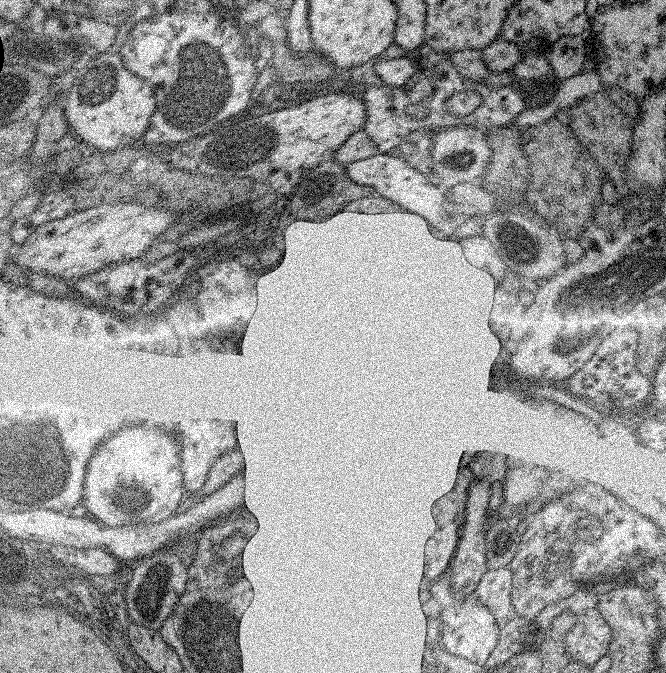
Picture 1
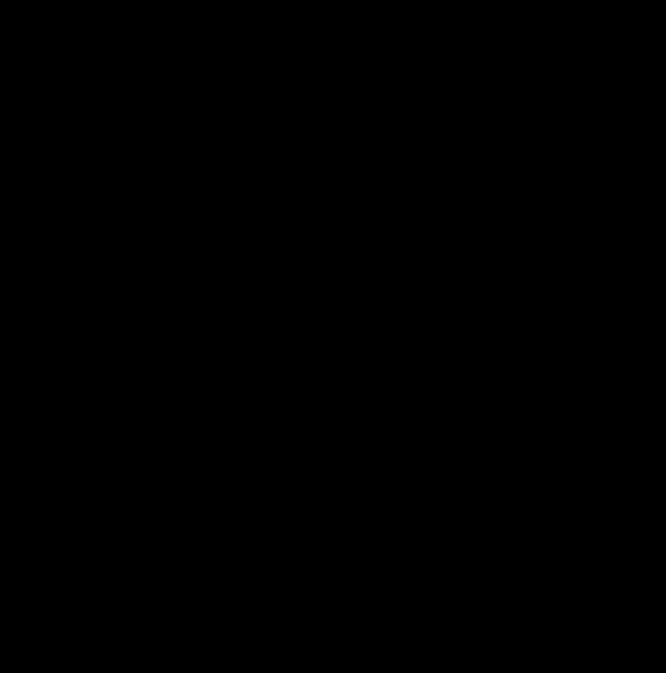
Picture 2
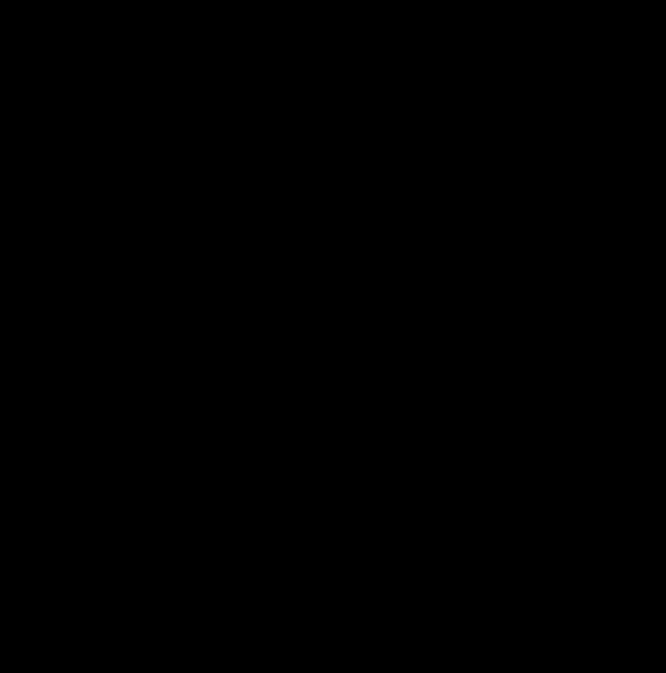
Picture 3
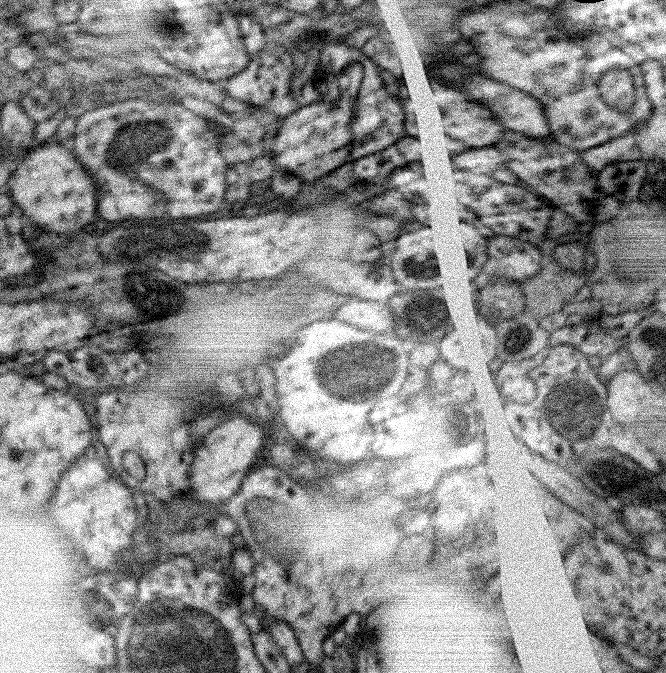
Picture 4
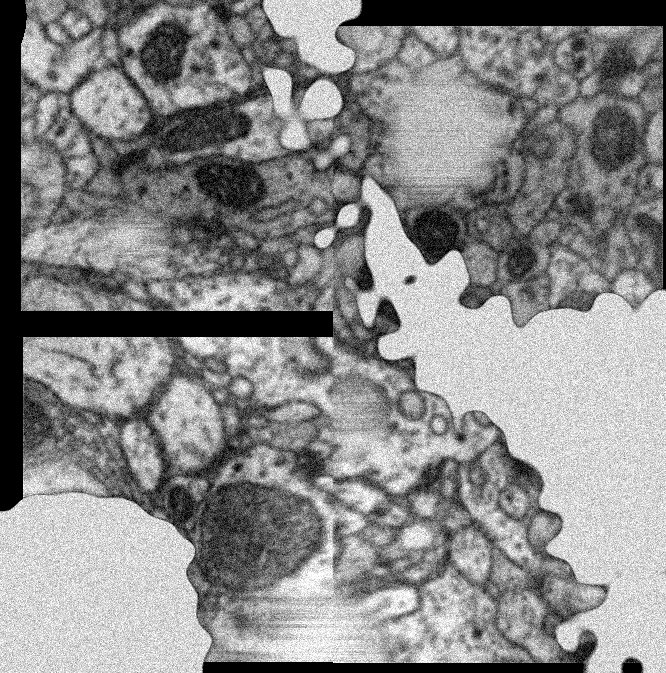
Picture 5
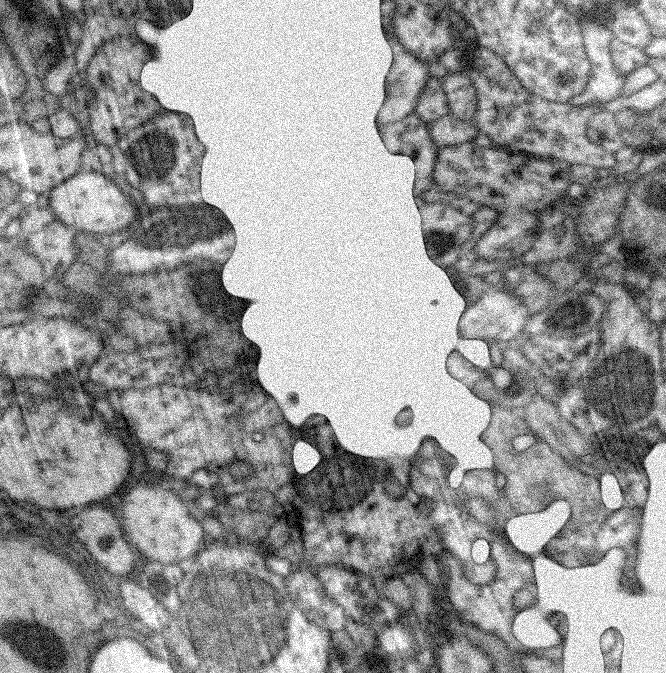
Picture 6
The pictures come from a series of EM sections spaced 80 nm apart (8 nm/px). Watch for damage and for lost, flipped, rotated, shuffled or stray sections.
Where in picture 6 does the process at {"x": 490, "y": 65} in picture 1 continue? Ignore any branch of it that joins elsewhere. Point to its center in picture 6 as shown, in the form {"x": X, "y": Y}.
{"x": 447, "y": 131}

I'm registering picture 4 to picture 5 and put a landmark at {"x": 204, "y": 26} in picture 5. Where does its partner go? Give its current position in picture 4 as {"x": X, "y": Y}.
{"x": 187, "y": 139}

